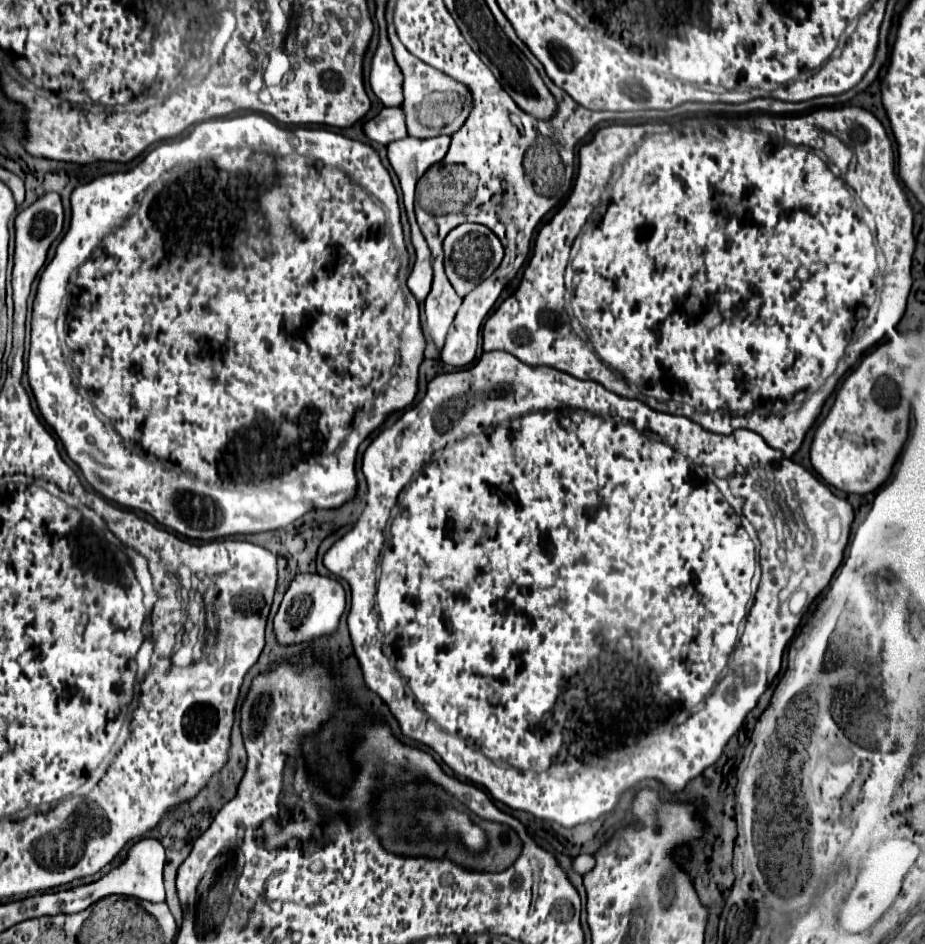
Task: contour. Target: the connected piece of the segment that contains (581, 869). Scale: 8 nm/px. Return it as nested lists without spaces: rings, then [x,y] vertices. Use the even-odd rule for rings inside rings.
[[[578,855],[576,859],[574,859],[574,869],[582,875],[582,873],[586,873],[586,871],[590,871],[594,867],[594,857],[592,855]]]

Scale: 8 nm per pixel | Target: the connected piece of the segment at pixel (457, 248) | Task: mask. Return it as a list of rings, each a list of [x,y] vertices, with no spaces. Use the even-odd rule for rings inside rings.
[[[462,223],[456,229],[448,233],[444,239],[444,267],[446,275],[454,287],[454,291],[464,297],[468,291],[472,291],[480,281],[490,277],[498,265],[502,263],[504,257],[504,247],[500,239],[484,225],[478,223]]]

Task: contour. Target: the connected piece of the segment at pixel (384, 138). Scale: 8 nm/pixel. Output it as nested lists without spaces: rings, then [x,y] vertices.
[[[384,107],[374,119],[364,125],[364,133],[382,145],[408,137],[402,107]]]

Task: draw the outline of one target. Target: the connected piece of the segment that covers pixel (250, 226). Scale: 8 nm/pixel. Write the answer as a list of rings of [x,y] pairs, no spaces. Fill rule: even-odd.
[[[248,109],[232,111],[230,115],[224,115],[224,117],[206,119],[202,123],[196,123],[196,125],[190,125],[190,127],[195,127],[190,128],[190,136],[188,127],[182,135],[178,135],[174,139],[168,139],[164,143],[159,143],[134,169],[130,169],[126,173],[102,175],[102,177],[94,179],[92,183],[80,185],[72,191],[70,227],[68,227],[66,235],[62,237],[52,263],[44,269],[44,273],[40,277],[40,283],[38,283],[38,293],[36,293],[36,299],[34,299],[32,343],[30,343],[30,357],[28,357],[28,381],[30,381],[32,393],[36,397],[36,403],[38,403],[38,409],[42,413],[42,417],[56,431],[56,435],[60,437],[68,457],[80,467],[84,479],[94,487],[96,493],[100,493],[104,499],[114,501],[122,507],[144,511],[144,513],[152,515],[160,525],[164,525],[164,527],[168,527],[168,529],[172,529],[172,531],[176,531],[176,533],[180,533],[188,539],[216,541],[216,539],[230,537],[230,535],[250,535],[250,533],[264,533],[264,531],[282,529],[282,527],[294,523],[296,519],[300,519],[310,509],[338,509],[344,503],[352,501],[356,497],[356,489],[358,489],[358,479],[356,479],[356,473],[354,473],[358,445],[370,435],[372,429],[380,427],[392,411],[404,409],[414,401],[414,397],[418,393],[418,371],[424,359],[427,341],[422,332],[422,327],[420,327],[418,301],[414,299],[414,295],[406,287],[406,279],[408,279],[410,269],[408,269],[408,251],[401,224],[398,194],[394,189],[394,185],[392,185],[390,173],[380,163],[378,153],[370,145],[364,145],[360,141],[348,139],[340,133],[326,131],[326,129],[283,128],[267,115],[250,113]],[[192,211],[194,211],[194,251],[192,251]],[[74,271],[78,271],[78,277],[72,277]],[[398,349],[400,356],[402,356],[400,367],[398,367],[398,381],[384,381],[384,385],[376,385],[376,389],[372,389],[372,373],[392,373],[392,367],[396,365]],[[284,421],[286,421],[286,435],[280,435],[280,427],[284,425]]]

